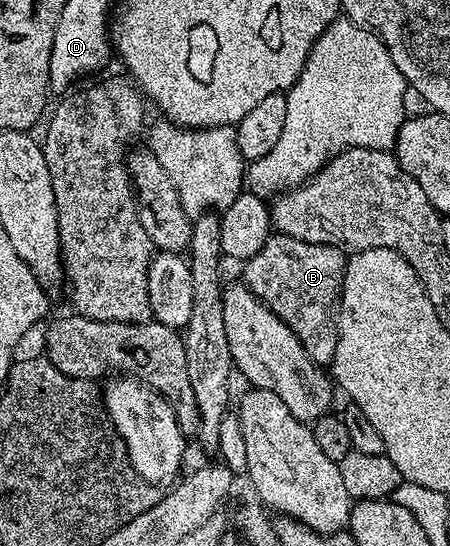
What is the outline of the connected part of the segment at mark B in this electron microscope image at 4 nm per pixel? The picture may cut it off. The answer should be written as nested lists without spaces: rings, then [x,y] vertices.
[[[272,233],[258,253],[242,264],[241,279],[274,315],[289,325],[311,360],[327,365],[335,358],[339,340],[339,297],[347,261],[348,256],[339,247]]]

